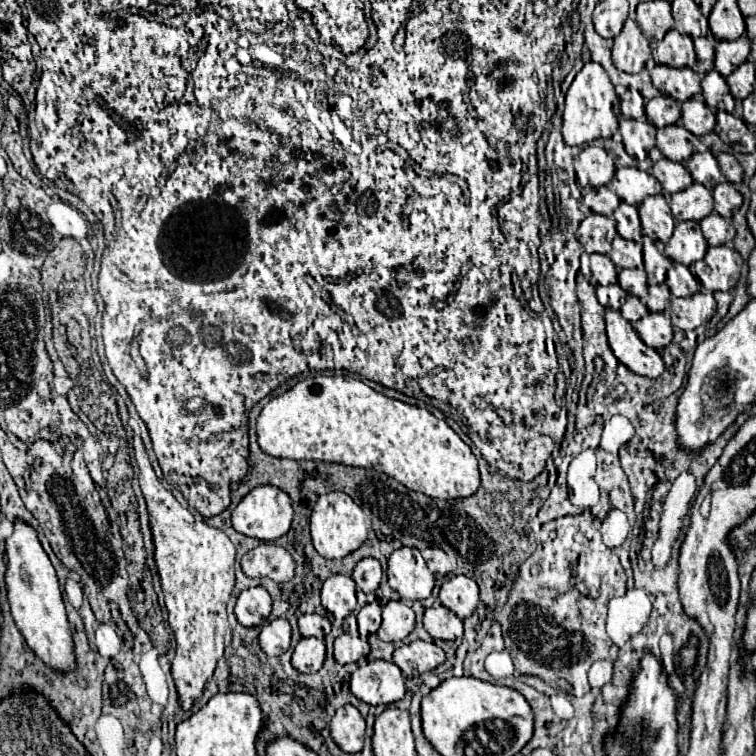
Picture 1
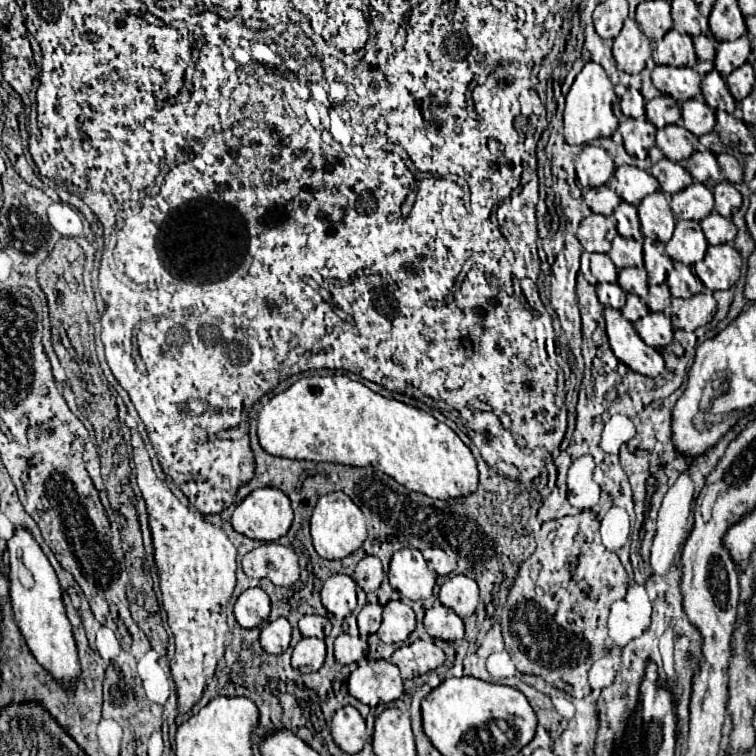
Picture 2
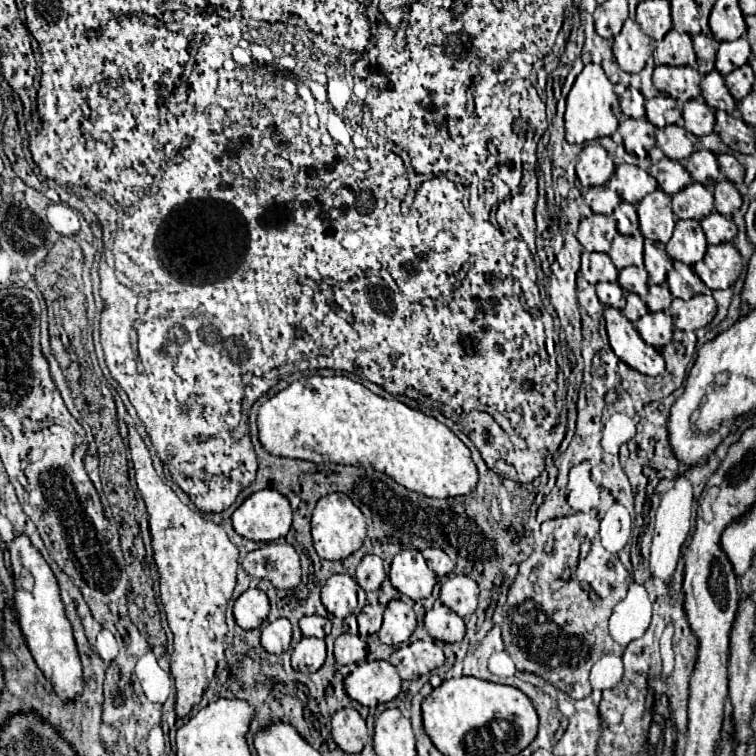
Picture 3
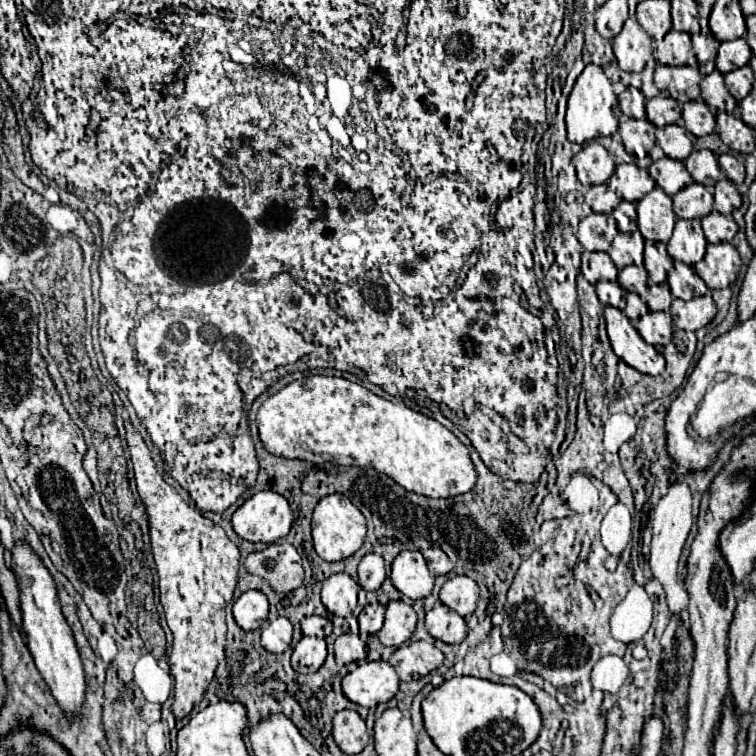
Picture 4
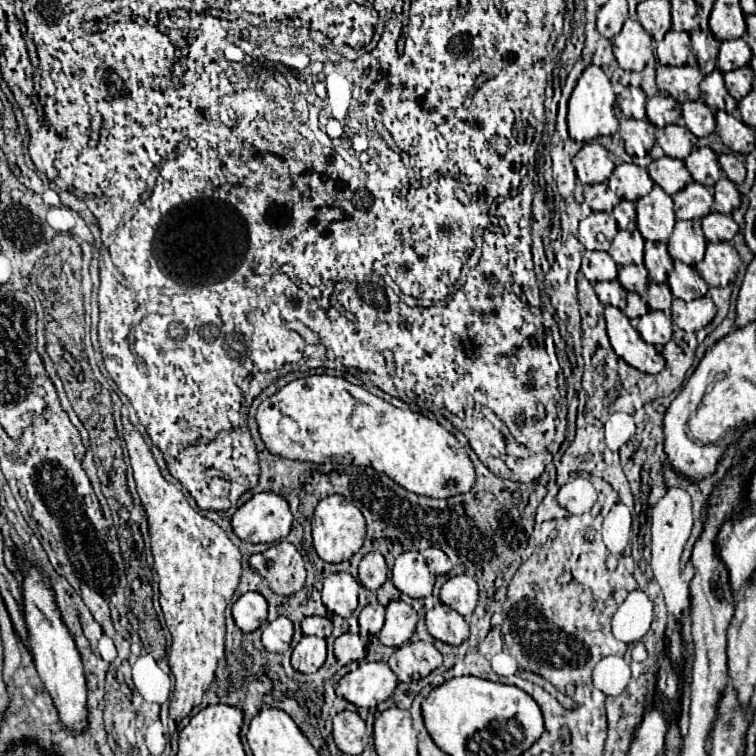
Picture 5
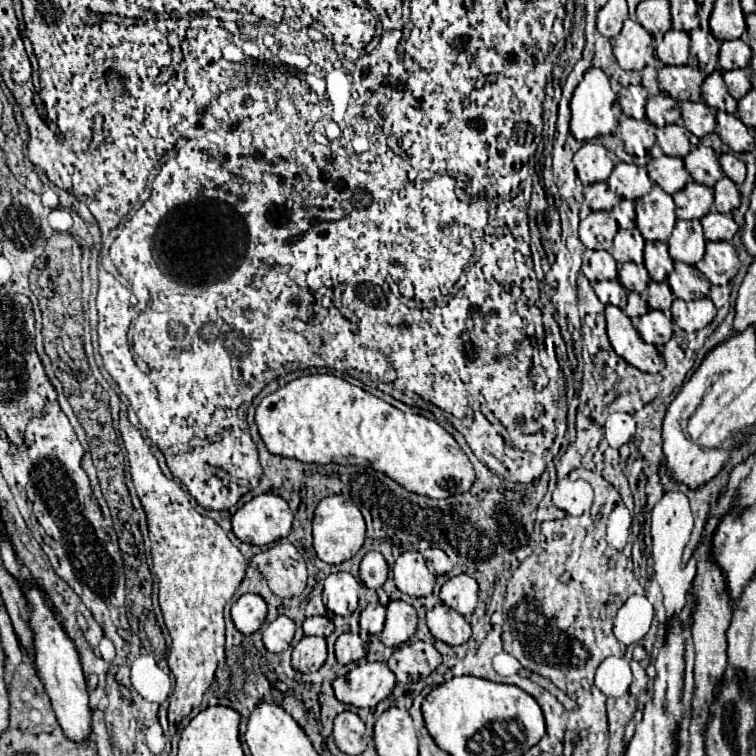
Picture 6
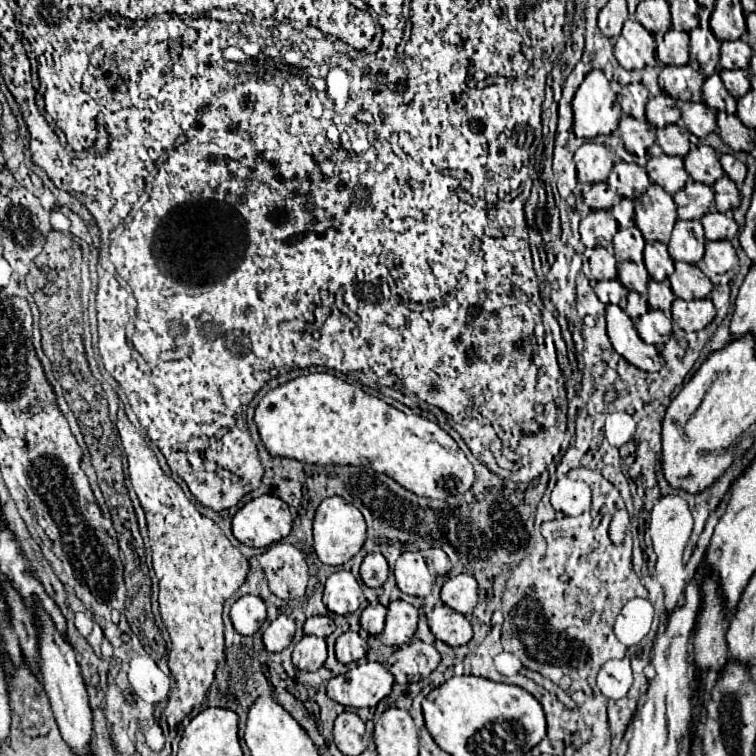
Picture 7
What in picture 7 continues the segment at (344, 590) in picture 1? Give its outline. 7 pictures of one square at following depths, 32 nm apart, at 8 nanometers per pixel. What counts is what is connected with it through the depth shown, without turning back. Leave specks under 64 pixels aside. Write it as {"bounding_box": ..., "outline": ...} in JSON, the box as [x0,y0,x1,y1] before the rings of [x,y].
{"bounding_box":[324,570,362,616],"outline":[[[346,570],[332,574],[324,584],[324,604],[334,614],[344,616],[356,612],[360,606],[360,596],[362,590],[358,580]]]}

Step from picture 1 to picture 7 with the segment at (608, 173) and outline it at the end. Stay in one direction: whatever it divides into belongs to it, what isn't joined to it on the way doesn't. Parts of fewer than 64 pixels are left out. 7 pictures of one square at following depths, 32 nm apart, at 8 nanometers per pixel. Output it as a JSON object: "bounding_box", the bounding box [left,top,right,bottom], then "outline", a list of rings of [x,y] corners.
{"bounding_box":[574,142,614,182],"outline":[[[584,142],[574,154],[574,164],[580,182],[604,182],[614,166],[614,156],[602,144]]]}

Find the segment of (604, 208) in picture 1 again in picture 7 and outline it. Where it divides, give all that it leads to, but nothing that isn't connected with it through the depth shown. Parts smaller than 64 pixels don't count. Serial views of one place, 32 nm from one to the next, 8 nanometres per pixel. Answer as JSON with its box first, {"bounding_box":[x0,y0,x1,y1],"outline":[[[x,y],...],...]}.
{"bounding_box":[583,182,616,212],"outline":[[[606,182],[590,184],[584,190],[583,200],[590,207],[590,212],[594,210],[610,210],[616,199],[616,194],[608,188]]]}

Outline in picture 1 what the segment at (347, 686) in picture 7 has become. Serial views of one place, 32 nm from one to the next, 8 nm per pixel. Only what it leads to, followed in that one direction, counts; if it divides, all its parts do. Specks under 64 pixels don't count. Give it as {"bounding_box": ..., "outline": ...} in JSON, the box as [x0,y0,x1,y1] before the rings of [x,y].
{"bounding_box":[350,660,406,704],"outline":[[[374,660],[360,666],[350,680],[350,690],[366,704],[392,704],[404,698],[406,684],[402,670],[388,660]]]}

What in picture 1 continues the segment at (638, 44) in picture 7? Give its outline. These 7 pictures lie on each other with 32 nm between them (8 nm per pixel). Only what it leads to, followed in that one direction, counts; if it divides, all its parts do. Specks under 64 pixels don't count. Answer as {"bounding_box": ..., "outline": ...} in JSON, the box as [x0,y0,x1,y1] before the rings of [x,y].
{"bounding_box":[612,20,652,72],"outline":[[[626,20],[622,32],[614,38],[612,46],[612,62],[622,72],[640,72],[646,64],[646,60],[652,56],[652,48],[648,38],[640,32],[638,24],[634,20]]]}

